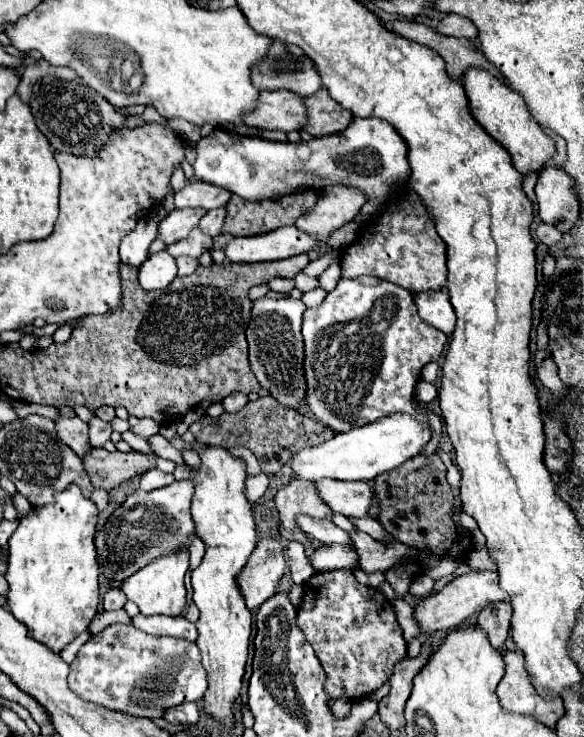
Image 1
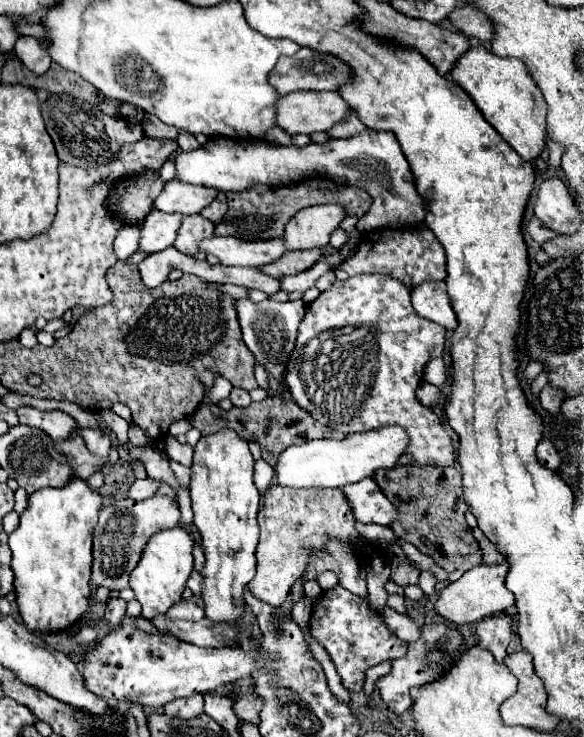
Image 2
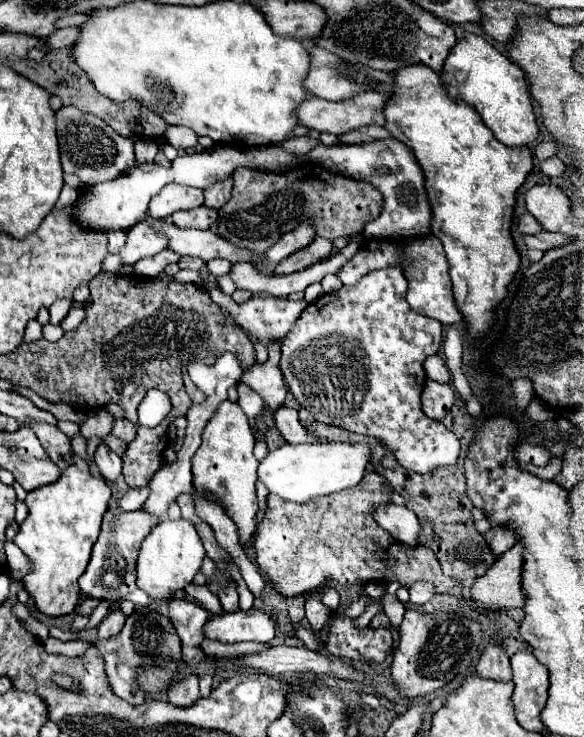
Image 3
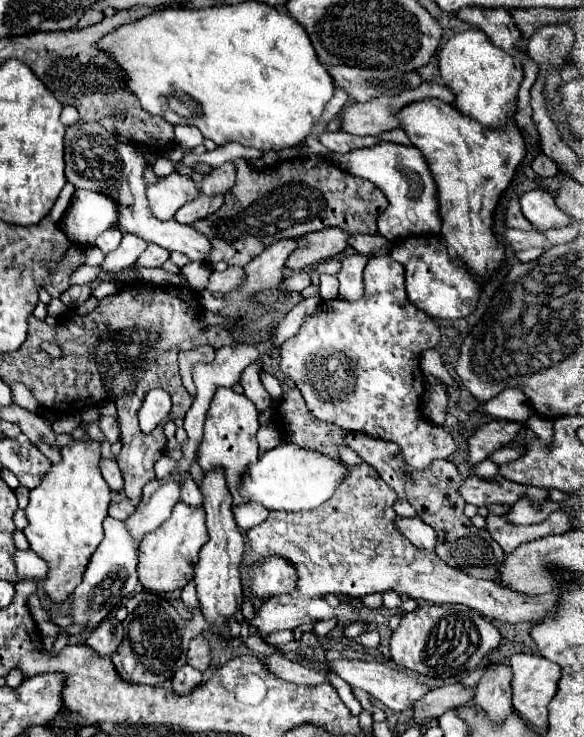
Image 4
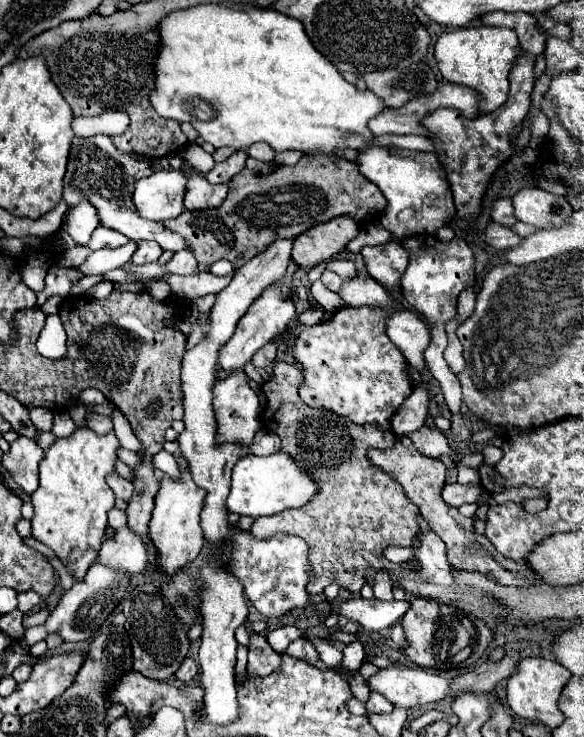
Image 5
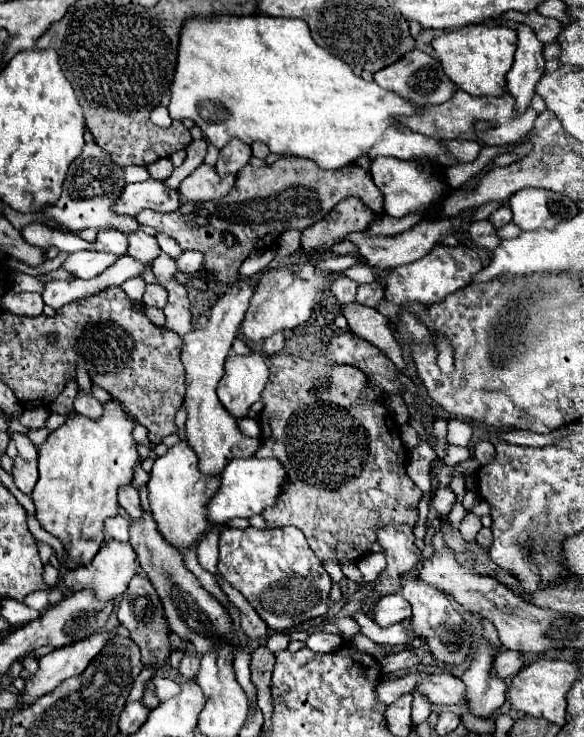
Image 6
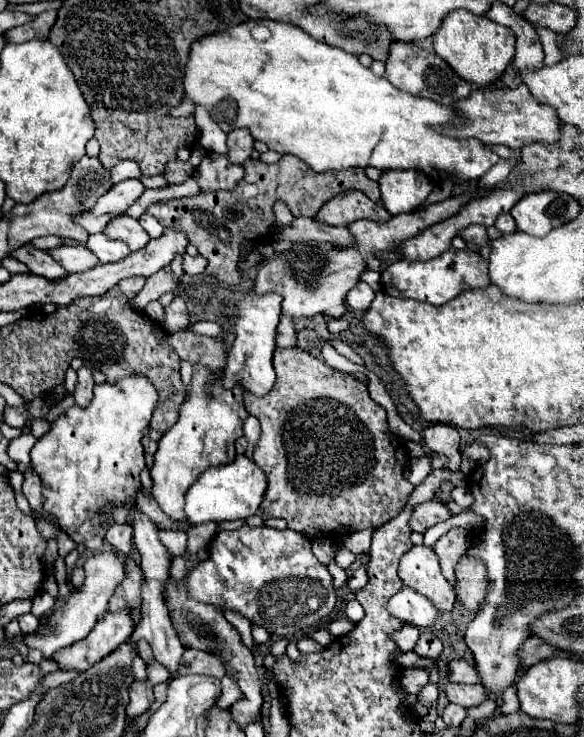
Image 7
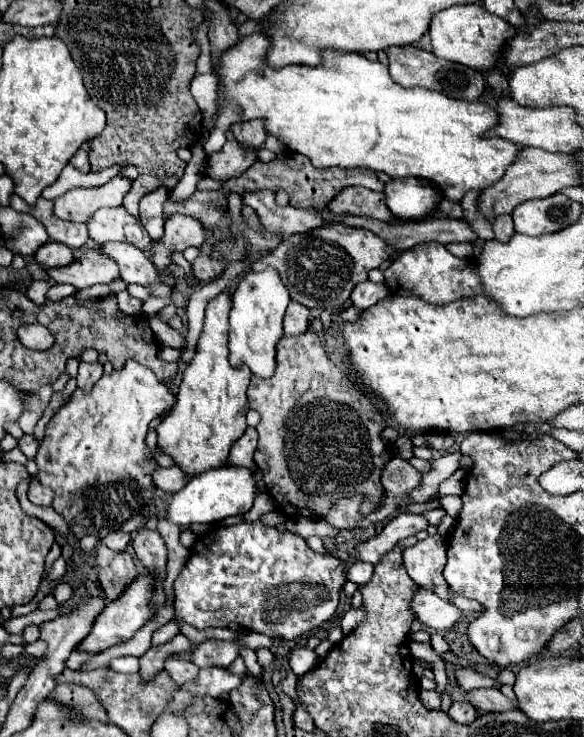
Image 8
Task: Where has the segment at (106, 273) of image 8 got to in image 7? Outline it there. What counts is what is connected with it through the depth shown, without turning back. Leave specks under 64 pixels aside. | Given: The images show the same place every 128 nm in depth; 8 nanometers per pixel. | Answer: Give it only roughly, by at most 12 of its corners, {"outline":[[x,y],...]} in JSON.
{"outline":[[32,244],[10,256],[24,262],[32,274],[60,280],[66,270],[48,252]]}

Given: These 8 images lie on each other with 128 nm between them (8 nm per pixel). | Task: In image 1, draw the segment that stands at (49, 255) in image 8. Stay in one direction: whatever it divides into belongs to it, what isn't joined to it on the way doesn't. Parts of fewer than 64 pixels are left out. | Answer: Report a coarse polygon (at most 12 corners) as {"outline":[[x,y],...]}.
{"outline":[[174,210],[158,224],[166,244],[186,238],[206,210]]}

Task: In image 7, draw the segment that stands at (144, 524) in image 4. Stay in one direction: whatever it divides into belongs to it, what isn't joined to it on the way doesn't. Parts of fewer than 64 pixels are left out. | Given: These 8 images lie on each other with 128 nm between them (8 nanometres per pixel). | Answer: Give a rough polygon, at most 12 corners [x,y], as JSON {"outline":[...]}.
{"outline":[[100,552],[48,620],[52,636],[26,636],[44,658],[94,628],[124,580],[122,556]]}

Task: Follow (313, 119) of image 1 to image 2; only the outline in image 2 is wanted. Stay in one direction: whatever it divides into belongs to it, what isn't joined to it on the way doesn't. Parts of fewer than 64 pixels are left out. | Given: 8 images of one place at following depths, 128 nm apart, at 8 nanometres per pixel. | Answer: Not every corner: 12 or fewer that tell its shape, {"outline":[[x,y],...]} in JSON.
{"outline":[[354,114],[326,130],[330,138],[354,136],[366,126]]}

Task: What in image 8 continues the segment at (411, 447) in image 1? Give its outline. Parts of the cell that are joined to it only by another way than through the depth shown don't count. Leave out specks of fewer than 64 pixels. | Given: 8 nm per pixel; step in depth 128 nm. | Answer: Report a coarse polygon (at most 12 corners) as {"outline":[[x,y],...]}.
{"outline":[[220,466],[194,476],[168,504],[186,526],[246,514],[252,470]]}

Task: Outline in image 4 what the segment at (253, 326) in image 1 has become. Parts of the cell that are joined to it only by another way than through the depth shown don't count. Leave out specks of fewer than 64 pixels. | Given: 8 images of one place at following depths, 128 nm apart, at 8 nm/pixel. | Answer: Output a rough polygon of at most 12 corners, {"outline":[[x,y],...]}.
{"outline":[[190,262],[182,274],[194,290],[208,286],[212,270],[206,262]]}

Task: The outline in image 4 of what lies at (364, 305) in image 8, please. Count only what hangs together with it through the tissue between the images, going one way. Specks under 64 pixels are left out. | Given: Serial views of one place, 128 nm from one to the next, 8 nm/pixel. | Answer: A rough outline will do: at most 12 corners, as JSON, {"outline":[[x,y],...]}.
{"outline":[[320,276],[320,296],[324,300],[338,296],[338,278]]}

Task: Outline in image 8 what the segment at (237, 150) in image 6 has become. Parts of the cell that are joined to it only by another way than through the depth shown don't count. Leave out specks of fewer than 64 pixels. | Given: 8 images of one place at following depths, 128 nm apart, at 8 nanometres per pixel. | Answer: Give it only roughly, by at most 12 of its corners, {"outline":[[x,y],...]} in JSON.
{"outline":[[262,120],[240,122],[230,130],[242,148],[260,148],[266,140]]}

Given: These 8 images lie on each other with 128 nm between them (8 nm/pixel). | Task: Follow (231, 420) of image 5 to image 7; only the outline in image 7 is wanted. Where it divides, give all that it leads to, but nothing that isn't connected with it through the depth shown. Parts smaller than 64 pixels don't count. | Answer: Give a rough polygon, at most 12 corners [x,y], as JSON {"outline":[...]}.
{"outline":[[254,290],[236,306],[222,386],[254,396],[276,374],[278,294]]}

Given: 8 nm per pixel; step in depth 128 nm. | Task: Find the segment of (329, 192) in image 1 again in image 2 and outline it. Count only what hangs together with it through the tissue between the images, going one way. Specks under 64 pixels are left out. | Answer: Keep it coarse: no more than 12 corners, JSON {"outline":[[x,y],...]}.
{"outline":[[340,204],[298,212],[286,224],[288,250],[326,248],[346,218]]}

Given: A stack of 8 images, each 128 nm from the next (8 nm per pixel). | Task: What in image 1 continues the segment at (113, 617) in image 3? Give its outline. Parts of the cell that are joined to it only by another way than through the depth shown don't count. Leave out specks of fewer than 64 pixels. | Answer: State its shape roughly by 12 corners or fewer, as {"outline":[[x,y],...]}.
{"outline":[[110,588],[104,594],[104,610],[120,610],[126,596],[120,588]]}

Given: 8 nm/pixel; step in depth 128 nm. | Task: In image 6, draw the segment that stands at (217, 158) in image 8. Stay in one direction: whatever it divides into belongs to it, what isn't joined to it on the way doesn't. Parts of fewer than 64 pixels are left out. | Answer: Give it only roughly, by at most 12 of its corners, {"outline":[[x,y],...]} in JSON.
{"outline":[[202,164],[184,178],[184,200],[206,202],[226,196],[234,176],[218,178]]}

